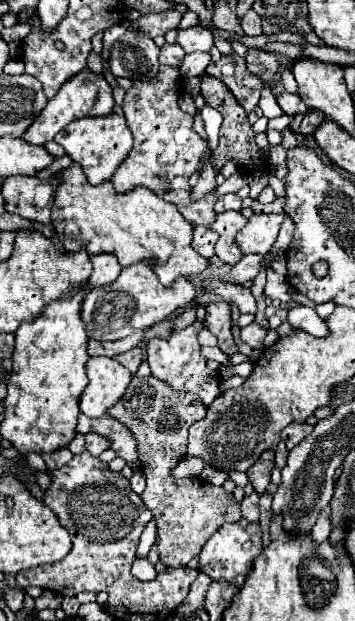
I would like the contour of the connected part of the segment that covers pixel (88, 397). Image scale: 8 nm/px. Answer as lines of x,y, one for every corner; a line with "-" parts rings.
106,356
90,358
86,372
90,382
78,400
80,412
90,418
100,418
124,396
132,374
114,358

